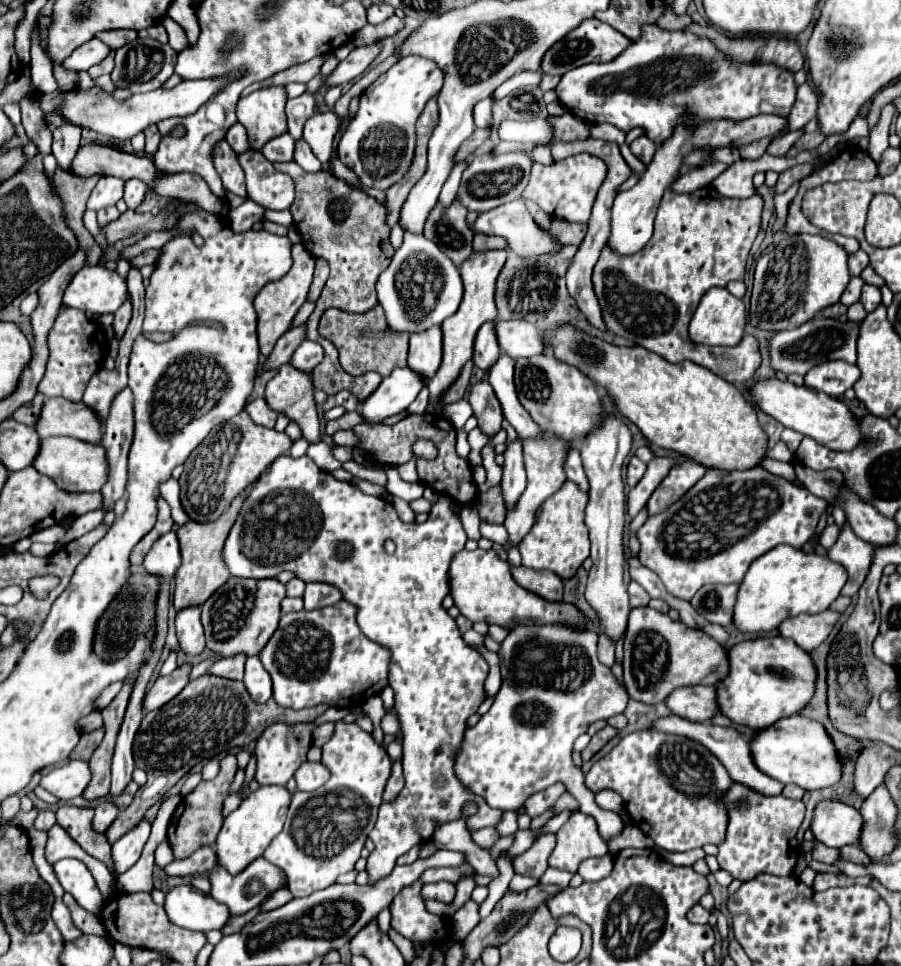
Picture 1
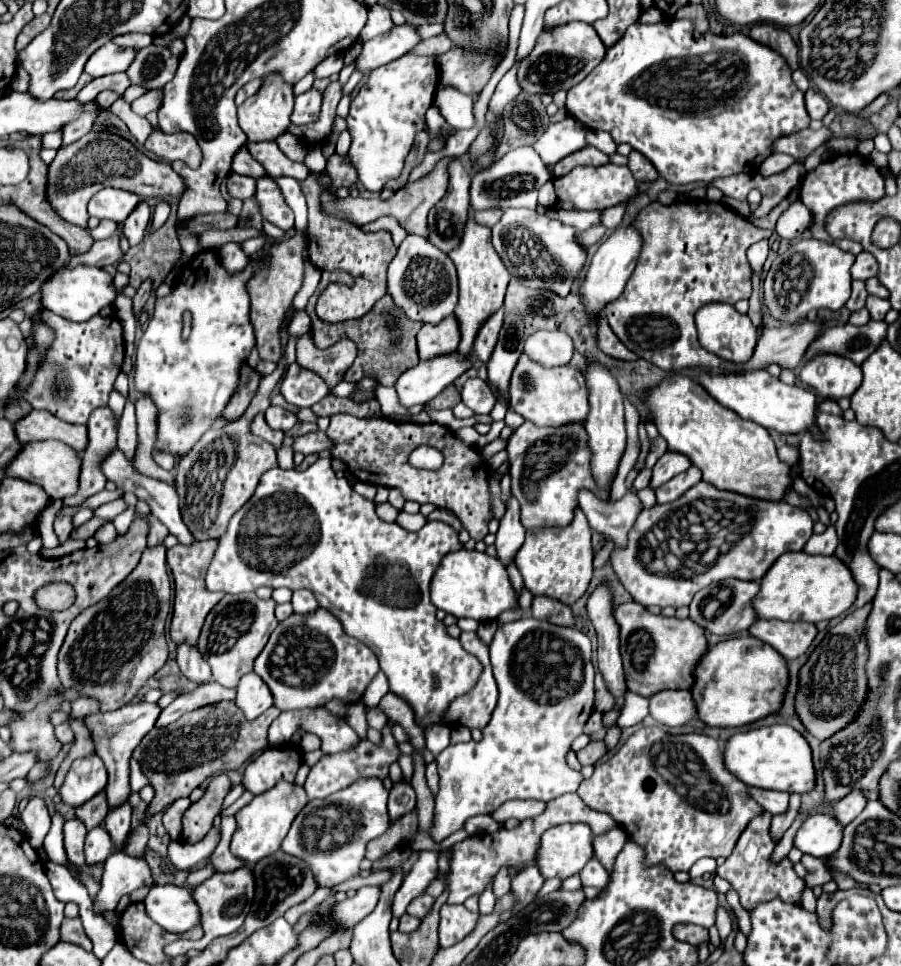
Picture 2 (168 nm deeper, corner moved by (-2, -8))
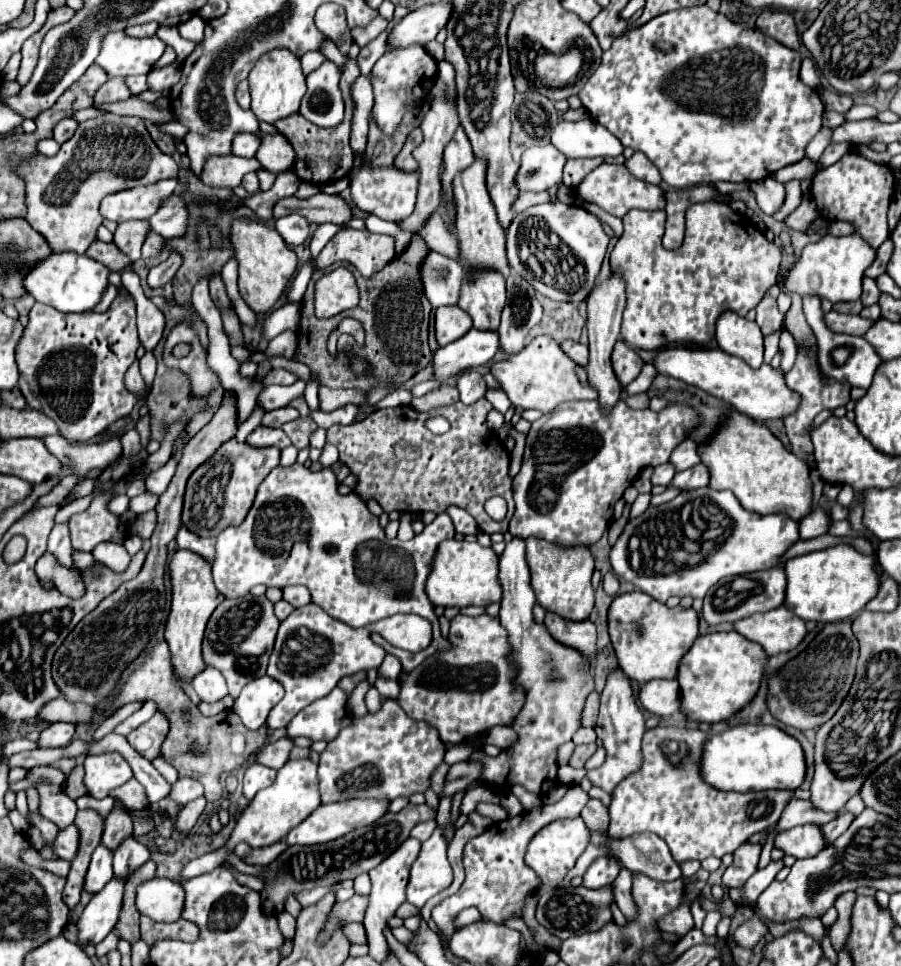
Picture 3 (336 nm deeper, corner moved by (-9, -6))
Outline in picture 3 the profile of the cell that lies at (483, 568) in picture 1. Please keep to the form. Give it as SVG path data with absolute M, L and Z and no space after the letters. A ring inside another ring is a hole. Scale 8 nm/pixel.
M444 540L434 554L432 574L428 574L426 596L434 606L488 606L500 602L502 588L498 584L498 556L492 548L484 548L478 542L466 540Z

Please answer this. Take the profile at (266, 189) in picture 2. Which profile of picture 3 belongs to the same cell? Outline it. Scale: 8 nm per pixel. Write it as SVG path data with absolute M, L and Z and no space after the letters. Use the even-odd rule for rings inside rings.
M290 214L290 216L278 218L276 230L284 238L284 242L290 246L300 246L306 242L306 238L310 238L310 224L300 214Z

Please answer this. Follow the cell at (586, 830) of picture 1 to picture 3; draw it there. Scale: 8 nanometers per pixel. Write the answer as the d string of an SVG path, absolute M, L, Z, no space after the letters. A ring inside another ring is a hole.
M582 818L556 820L552 824L544 826L542 830L538 830L538 834L534 834L532 842L528 844L524 862L538 874L538 878L542 880L544 886L558 886L564 880L564 876L568 874L568 870L574 868L580 854L586 850L588 838L590 838L590 832Z

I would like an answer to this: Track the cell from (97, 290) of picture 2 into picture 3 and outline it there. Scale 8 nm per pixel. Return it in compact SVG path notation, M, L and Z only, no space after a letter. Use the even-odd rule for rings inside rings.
M54 252L48 260L42 258L36 266L32 266L30 274L24 276L24 288L36 302L48 304L58 312L88 312L100 302L100 296L108 284L108 272L110 270L106 266L100 266L100 262L88 256Z

